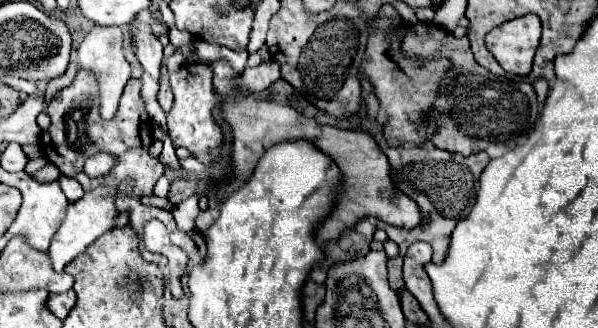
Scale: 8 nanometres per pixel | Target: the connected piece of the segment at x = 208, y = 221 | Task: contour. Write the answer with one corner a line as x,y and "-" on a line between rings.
208,208
205,211
201,211
196,218
196,228
201,232
205,232
219,215
220,212
217,208

